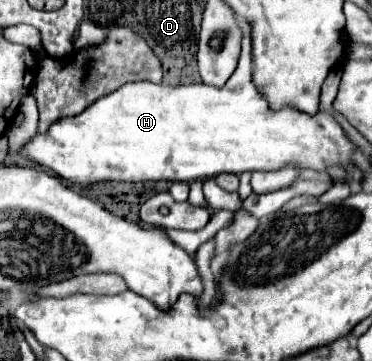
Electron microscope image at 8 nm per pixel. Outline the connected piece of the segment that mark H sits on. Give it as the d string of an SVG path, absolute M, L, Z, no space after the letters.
M248 34L241 42L237 69L223 87L209 87L205 83L179 87L149 81L125 83L117 91L89 105L83 113L51 123L45 133L37 133L33 139L29 139L17 155L31 159L61 179L79 185L103 181L195 181L215 177L219 173L273 171L283 165L315 171L325 171L329 165L353 165L355 145L347 139L331 113L305 115L291 107L269 111L265 97L259 95L251 81L251 51L251 37Z

